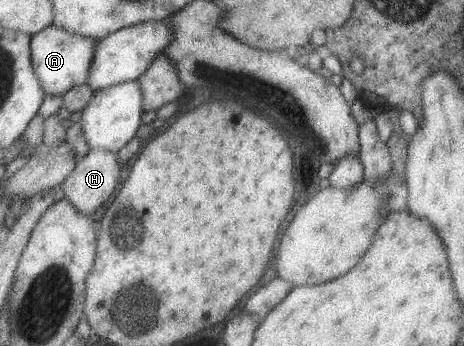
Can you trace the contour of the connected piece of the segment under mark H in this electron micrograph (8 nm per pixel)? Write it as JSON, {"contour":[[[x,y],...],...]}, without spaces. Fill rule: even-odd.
{"contour":[[[89,150],[82,158],[77,159],[73,171],[62,181],[64,197],[80,212],[91,215],[104,201],[107,201],[117,183],[121,163],[118,162],[117,152],[105,150]]]}

